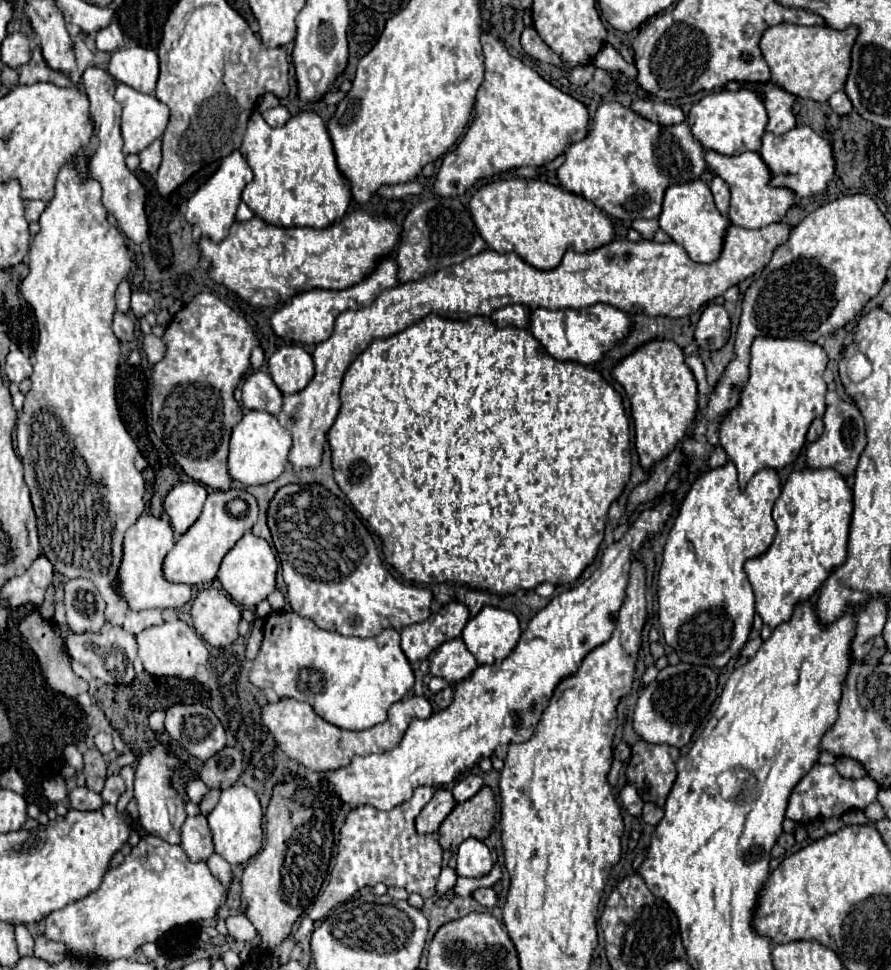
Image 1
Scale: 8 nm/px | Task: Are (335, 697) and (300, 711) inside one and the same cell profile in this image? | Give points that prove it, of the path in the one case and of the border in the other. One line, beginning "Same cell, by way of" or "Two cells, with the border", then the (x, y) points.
Two cells, with the border (280, 699), (295, 698), (296, 700), (307, 702), (318, 716), (344, 730), (364, 731), (384, 722)

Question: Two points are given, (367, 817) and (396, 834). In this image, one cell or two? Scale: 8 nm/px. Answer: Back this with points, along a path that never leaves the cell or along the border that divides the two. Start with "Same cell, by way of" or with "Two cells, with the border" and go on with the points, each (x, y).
Same cell, by way of (382, 831)

